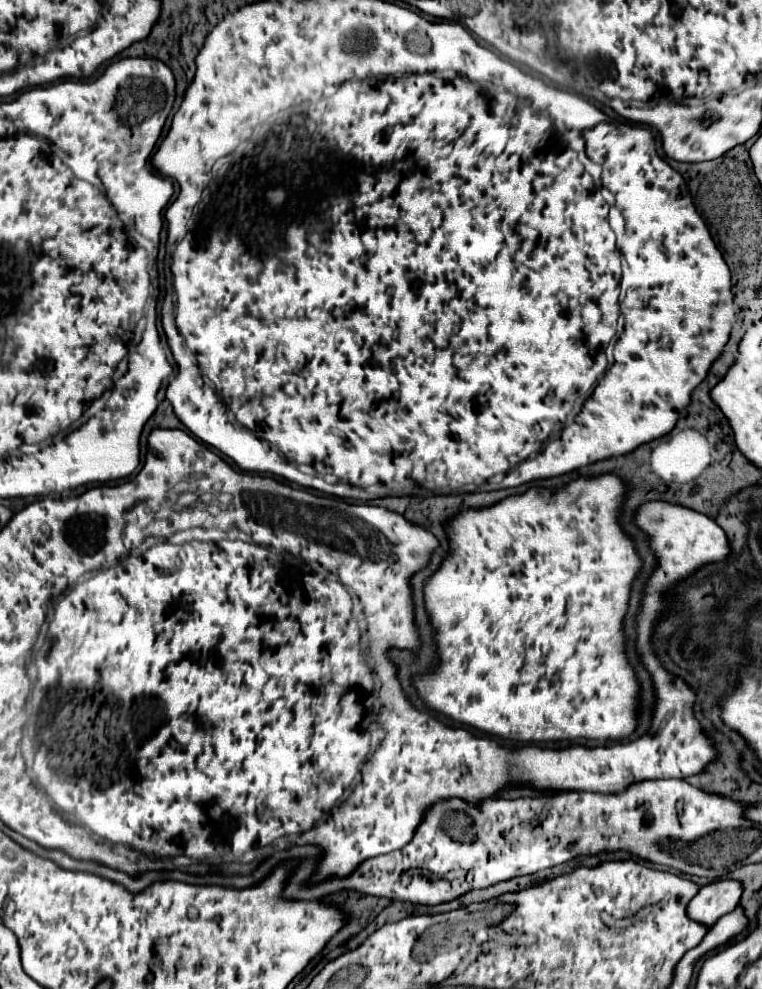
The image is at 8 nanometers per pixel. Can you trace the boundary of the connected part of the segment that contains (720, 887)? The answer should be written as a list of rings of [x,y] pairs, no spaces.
[[[736,879],[712,881],[700,887],[698,895],[688,903],[688,917],[712,927],[722,915],[734,911],[742,891],[744,889]]]

